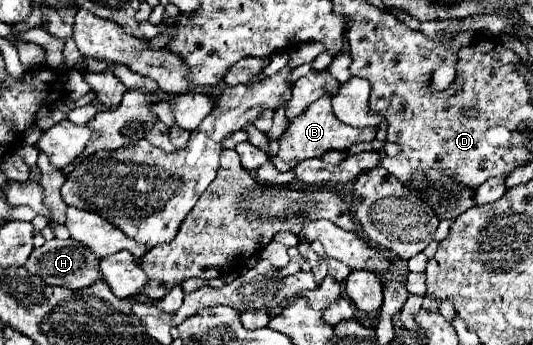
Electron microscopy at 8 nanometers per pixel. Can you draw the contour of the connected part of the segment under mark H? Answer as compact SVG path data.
M49 240L45 242L43 246L35 248L25 264L25 268L31 272L31 274L37 274L43 278L45 284L51 284L51 286L63 286L63 288L69 288L69 290L81 290L81 288L87 288L91 286L95 280L99 280L99 260L97 256L89 250L89 248L83 248L79 244L75 244L75 240Z

